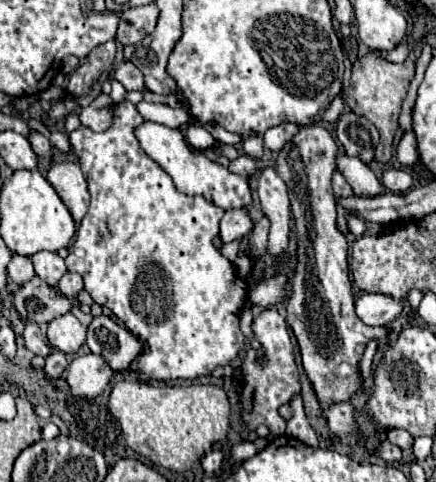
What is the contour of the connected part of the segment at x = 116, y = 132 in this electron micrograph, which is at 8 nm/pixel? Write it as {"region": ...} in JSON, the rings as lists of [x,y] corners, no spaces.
{"region":[[[123,99],[121,103],[115,103],[111,113],[113,123],[101,133],[95,133],[89,127],[79,127],[69,133],[69,141],[89,185],[91,207],[77,229],[75,243],[69,247],[65,259],[67,269],[77,271],[93,301],[111,309],[115,317],[143,341],[143,351],[137,357],[143,379],[169,381],[205,377],[215,367],[229,365],[243,349],[239,313],[249,287],[241,277],[237,285],[233,265],[213,247],[223,209],[203,197],[179,193],[161,165],[141,151],[133,131],[145,123],[145,119],[131,101]]]}

